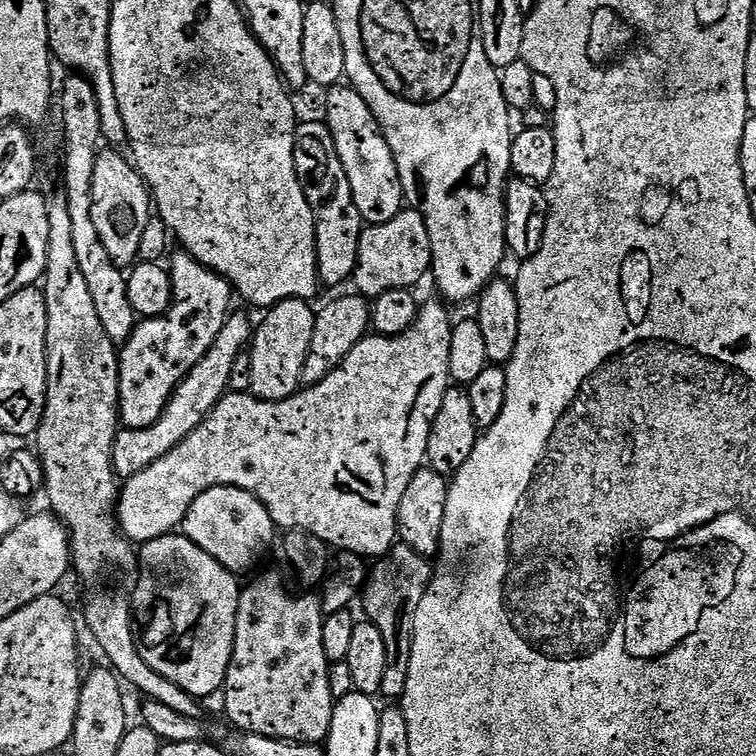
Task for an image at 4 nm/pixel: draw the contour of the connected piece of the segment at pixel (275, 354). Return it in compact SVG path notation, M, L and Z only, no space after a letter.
M287 300L278 302L274 307L263 313L264 321L257 323L250 345L252 354L252 379L251 395L260 400L285 400L290 398L302 387L302 370L306 366L306 358L310 350L310 338L314 338L314 322L316 321L317 309L306 300Z

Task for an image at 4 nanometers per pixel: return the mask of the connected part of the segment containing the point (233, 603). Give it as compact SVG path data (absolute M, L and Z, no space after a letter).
M169 534L154 538L139 549L144 577L140 588L134 592L134 620L144 627L142 648L144 660L162 678L186 690L191 696L203 698L223 689L224 679L232 661L236 615L242 591L241 581L222 562L218 562L206 550L183 534Z

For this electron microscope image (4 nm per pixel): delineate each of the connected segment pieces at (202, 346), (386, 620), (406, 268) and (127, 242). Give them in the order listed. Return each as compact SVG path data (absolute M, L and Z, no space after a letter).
M173 251L172 304L161 316L144 318L137 323L132 337L119 349L120 423L126 428L149 428L172 401L176 388L202 362L206 350L214 346L218 330L233 311L234 289L228 280L202 266L190 253Z
M397 542L384 556L379 557L371 565L370 571L366 576L366 583L362 589L362 600L364 596L364 613L363 615L378 630L382 630L382 638L386 638L386 674L382 678L382 690L380 696L385 701L396 702L404 695L406 690L406 674L410 674L410 650L412 649L412 635L414 634L414 614L418 614L418 606L422 603L422 598L432 581L433 565L429 557L420 556L410 546L403 542Z
M402 210L390 222L373 224L361 231L355 291L365 298L375 298L395 288L415 289L416 283L429 275L431 266L432 247L424 215L415 210Z
M101 151L94 162L92 175L92 213L98 238L106 246L110 258L119 268L127 269L139 261L139 247L148 220L154 216L150 189L144 177L136 170L135 163L123 151Z

